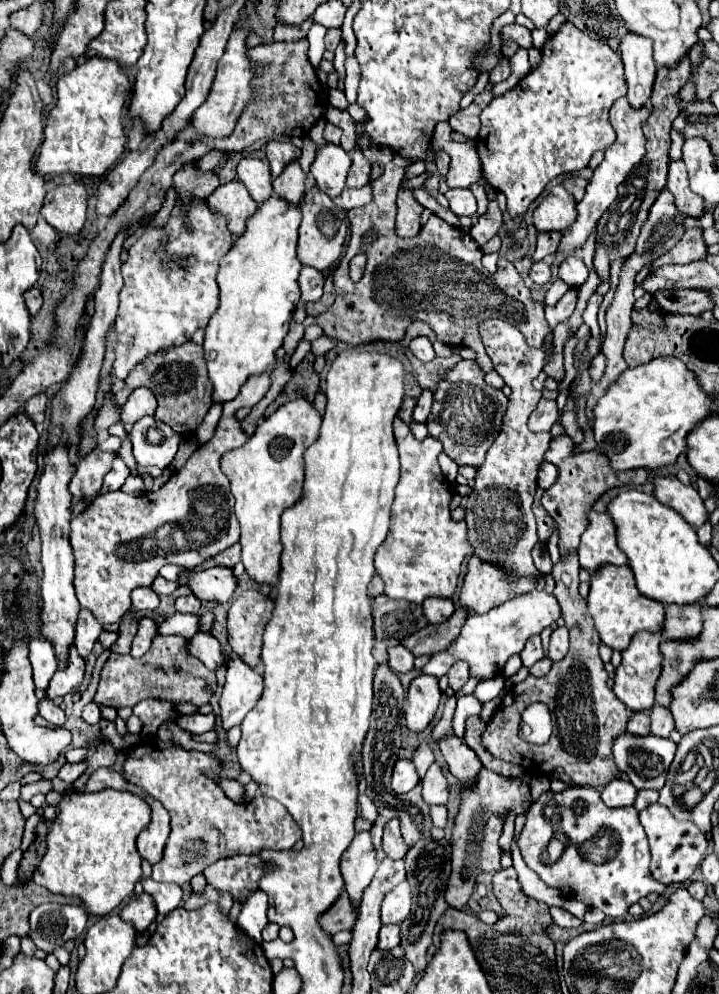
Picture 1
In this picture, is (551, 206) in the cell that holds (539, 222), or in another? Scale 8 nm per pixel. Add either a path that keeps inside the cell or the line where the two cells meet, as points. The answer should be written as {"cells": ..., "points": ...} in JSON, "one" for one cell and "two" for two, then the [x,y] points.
{"cells":"one","points":[[546,217]]}

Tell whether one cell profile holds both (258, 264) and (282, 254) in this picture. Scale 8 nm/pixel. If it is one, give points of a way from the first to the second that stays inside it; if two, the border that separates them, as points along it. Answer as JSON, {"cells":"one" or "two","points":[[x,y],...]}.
{"cells":"one","points":[[270,256]]}

